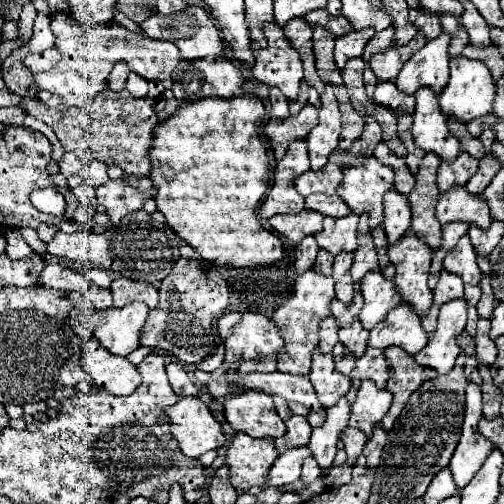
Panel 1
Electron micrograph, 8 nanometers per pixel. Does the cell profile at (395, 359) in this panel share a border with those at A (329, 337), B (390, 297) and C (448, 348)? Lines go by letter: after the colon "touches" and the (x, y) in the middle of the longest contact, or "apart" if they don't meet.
A: apart
B: apart
C: touches (425, 366)

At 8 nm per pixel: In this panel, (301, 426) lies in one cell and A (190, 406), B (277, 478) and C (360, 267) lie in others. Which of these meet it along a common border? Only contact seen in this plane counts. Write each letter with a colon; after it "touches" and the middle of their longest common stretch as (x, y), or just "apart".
A: apart
B: touches (292, 448)
C: apart

